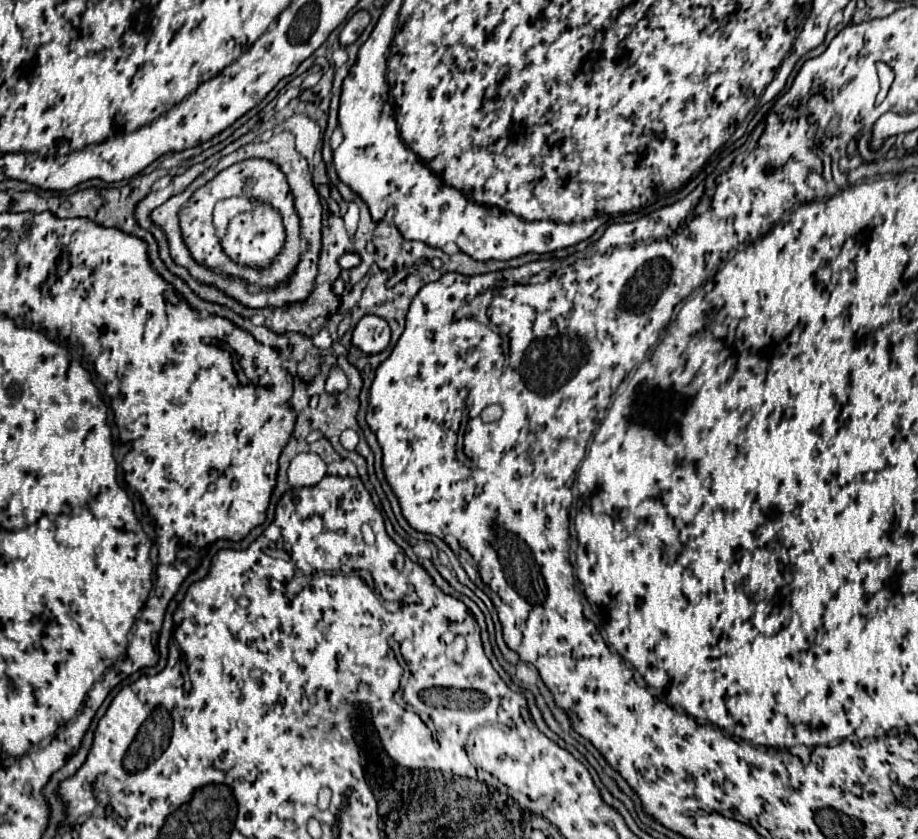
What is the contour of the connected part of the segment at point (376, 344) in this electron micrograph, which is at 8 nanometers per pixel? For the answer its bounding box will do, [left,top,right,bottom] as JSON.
[353,314,391,354]

